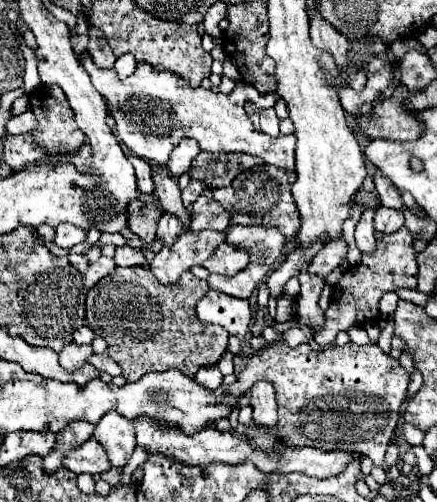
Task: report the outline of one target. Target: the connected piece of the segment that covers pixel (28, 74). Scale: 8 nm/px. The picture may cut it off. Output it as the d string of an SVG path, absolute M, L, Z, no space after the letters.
M23 39L19 42L19 49L21 49L26 60L23 75L23 88L26 93L30 94L37 89L37 87L41 86L41 79L37 69L37 59L35 52L27 47Z

